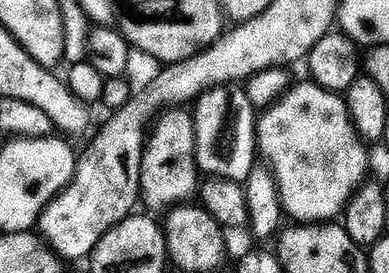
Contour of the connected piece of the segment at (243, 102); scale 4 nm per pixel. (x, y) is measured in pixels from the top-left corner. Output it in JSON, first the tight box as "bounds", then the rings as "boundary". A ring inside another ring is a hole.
{"bounds":[192,87,258,183],"boundary":[[[216,87],[206,90],[202,96],[197,98],[192,116],[194,119],[194,142],[197,145],[195,161],[199,170],[207,176],[213,178],[226,179],[228,181],[244,183],[254,169],[258,161],[258,141],[257,141],[257,118],[258,111],[249,99],[249,92],[242,87],[236,87],[230,90],[226,87]],[[230,91],[232,101],[240,105],[240,133],[236,136],[230,147],[231,151],[227,157],[220,153],[220,143],[224,125],[230,115]]]}

